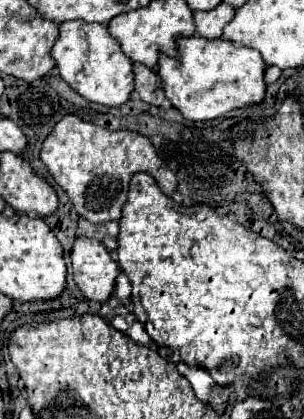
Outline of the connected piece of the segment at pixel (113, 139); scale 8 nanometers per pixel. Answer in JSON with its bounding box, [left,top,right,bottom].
[40,114,176,224]

